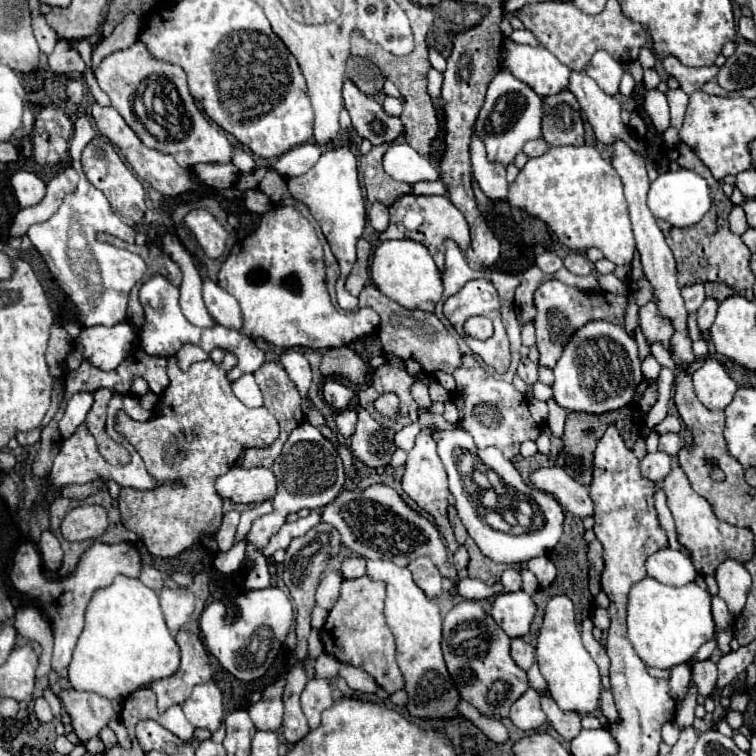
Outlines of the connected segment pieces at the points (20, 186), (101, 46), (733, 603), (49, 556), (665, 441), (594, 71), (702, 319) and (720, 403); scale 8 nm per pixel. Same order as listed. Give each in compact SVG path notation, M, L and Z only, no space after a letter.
M18 170L12 178L12 188L16 192L16 198L18 198L18 204L22 208L26 206L34 206L38 204L42 198L44 198L44 190L46 190L46 184L32 172L26 172L26 170Z
M128 14L114 28L114 32L108 38L104 38L93 50L92 68L96 68L102 62L102 58L106 58L108 54L132 46L138 40L138 36L140 36L140 26L142 26L140 18L136 14Z
M726 560L718 566L716 580L718 580L718 596L728 604L730 614L738 616L746 604L752 584L748 570L736 560Z
M42 532L40 552L42 552L42 560L48 570L56 570L56 564L62 564L64 552L60 548L60 540L52 532Z
M672 432L662 434L662 436L660 436L658 448L660 448L662 452L666 452L666 454L670 454L670 456L676 458L678 450L682 448L682 438L680 438L680 434L672 434Z
M598 50L590 64L586 66L584 70L606 94L614 96L618 94L618 84L620 84L620 78L624 74L624 68L618 60L614 60L606 50Z
M706 298L704 304L698 308L698 328L702 332L708 332L708 328L712 326L716 318L716 310L718 310L718 300L714 298Z
M708 358L704 366L694 372L692 380L698 400L708 410L724 410L738 390L736 382L728 376L724 366L712 358Z

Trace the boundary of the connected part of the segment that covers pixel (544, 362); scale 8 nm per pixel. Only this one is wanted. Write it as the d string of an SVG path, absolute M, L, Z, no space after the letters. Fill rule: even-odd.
M554 278L544 280L536 294L534 294L534 304L538 308L538 316L534 320L536 326L536 346L540 352L540 360L538 366L546 366L546 368L554 368L554 364L558 362L564 344L568 342L570 334L574 334L580 326L584 326L588 320L600 318L600 320L610 320L614 324L624 324L624 314L626 314L626 298L624 296L616 296L616 294L602 294L602 292L580 292L578 288L566 286Z

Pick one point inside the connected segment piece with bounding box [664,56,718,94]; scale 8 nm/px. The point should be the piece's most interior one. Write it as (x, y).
(690, 79)

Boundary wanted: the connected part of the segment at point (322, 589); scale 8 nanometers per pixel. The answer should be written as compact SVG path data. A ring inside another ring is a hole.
M328 572L316 590L316 604L330 612L330 608L334 608L334 604L338 602L340 586L342 586L342 574Z

